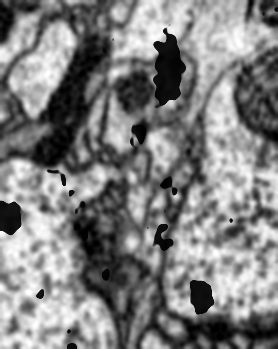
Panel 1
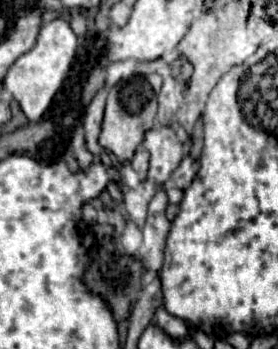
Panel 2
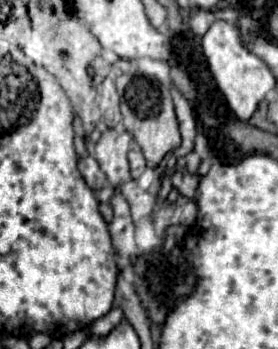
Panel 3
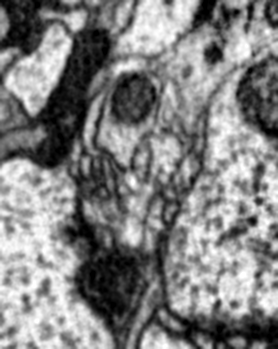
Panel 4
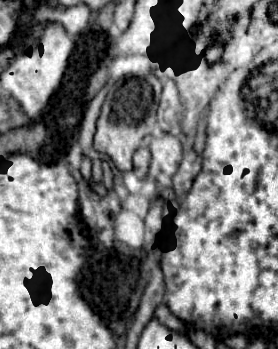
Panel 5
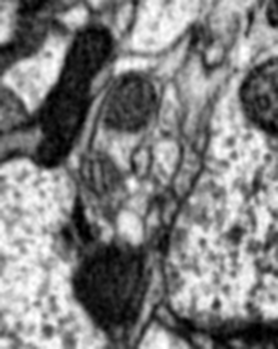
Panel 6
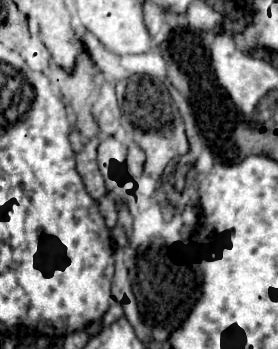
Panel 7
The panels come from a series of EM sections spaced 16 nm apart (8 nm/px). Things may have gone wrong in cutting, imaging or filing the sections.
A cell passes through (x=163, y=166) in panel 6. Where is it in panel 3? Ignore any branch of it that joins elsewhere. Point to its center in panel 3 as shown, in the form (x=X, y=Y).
(x=110, y=150)

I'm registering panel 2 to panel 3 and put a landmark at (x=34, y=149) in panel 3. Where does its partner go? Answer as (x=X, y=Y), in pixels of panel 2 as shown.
(x=243, y=149)

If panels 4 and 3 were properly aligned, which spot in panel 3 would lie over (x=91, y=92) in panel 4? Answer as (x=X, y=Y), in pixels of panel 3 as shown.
(x=186, y=92)

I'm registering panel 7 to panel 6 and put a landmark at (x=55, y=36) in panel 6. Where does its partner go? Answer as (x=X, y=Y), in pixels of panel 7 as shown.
(x=222, y=36)

